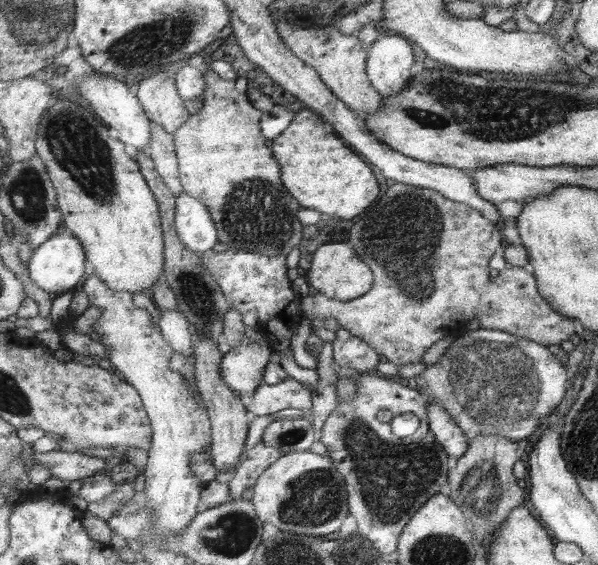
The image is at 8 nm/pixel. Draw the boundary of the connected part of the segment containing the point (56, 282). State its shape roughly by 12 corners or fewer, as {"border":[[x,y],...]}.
{"border":[[73,234],[34,251],[29,277],[50,295],[86,278],[86,249]]}

